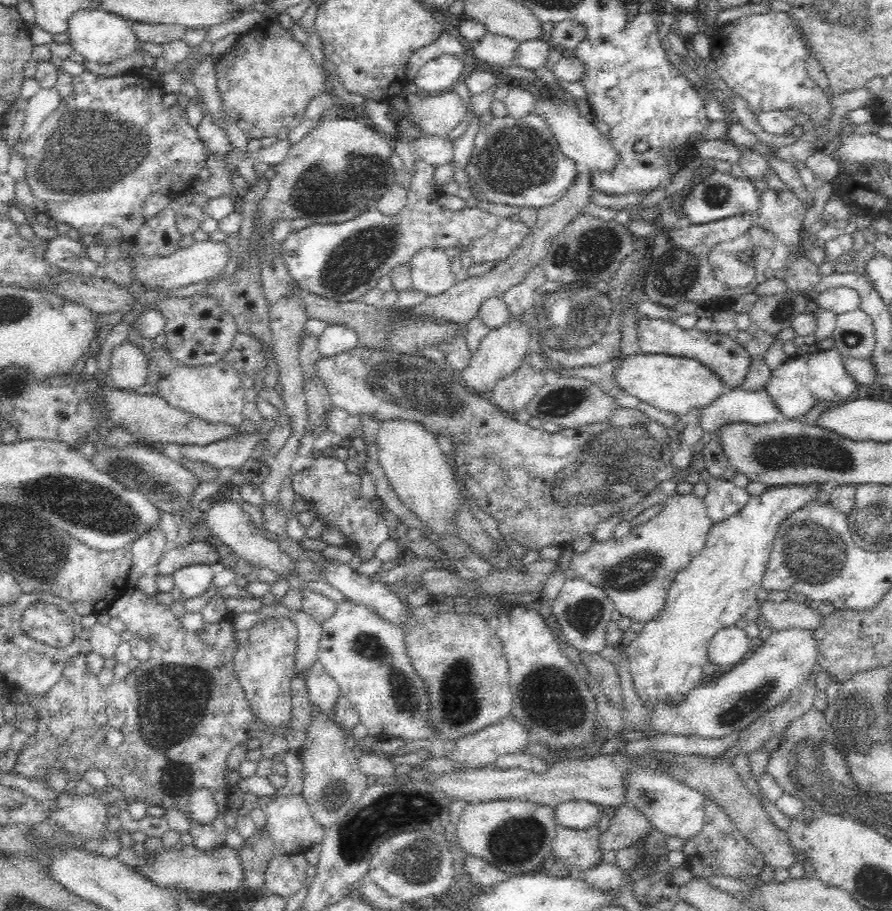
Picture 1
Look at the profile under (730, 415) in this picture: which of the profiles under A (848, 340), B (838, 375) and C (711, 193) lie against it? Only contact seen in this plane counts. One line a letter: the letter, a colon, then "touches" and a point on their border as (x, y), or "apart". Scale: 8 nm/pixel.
A: apart
B: touches (772, 403)
C: apart

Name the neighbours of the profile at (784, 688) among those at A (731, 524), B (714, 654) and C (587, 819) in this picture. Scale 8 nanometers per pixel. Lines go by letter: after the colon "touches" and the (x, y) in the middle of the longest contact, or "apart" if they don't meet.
A: touches (679, 701)
B: touches (742, 659)
C: apart

